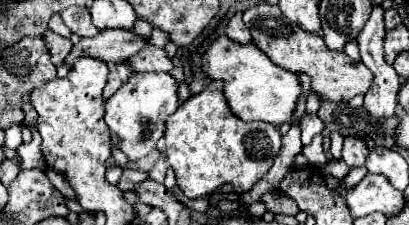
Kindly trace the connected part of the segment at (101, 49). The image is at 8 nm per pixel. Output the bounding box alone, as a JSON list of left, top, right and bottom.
[64,29,148,69]

